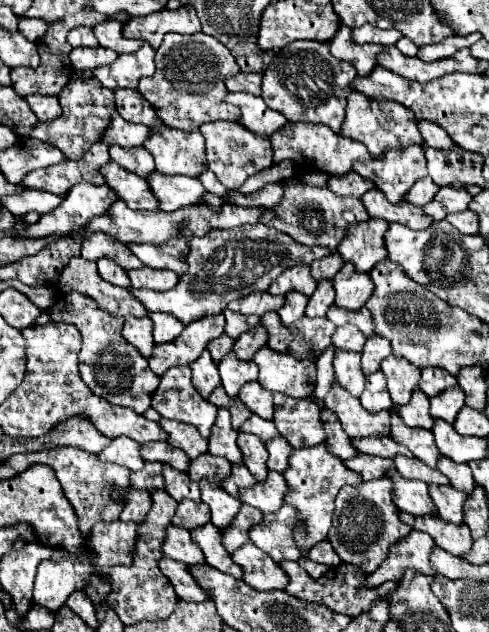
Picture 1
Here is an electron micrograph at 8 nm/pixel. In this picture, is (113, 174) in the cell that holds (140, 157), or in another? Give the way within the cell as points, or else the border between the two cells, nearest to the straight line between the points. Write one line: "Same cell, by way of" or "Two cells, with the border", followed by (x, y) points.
Two cells, with the border (111, 159), (114, 160), (114, 162), (117, 162), (120, 166), (122, 166), (122, 168), (125, 168), (127, 171), (133, 172), (135, 175), (145, 178)

